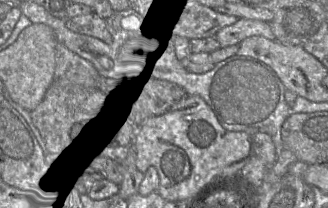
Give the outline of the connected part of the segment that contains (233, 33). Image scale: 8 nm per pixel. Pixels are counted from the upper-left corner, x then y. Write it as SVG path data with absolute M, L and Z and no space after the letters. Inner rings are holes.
M239 18L234 24L222 28L216 33L220 48L240 44L250 36L263 36L269 40L276 40L268 22Z

